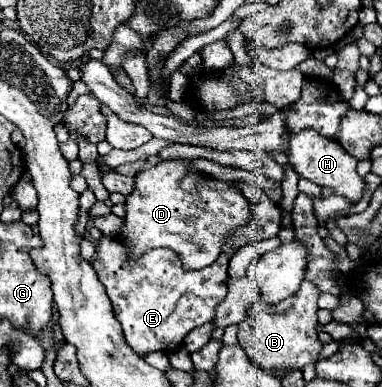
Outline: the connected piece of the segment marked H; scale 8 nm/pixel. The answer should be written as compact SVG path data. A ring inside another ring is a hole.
M304 129L296 135L290 135L288 161L292 169L298 173L298 177L304 177L320 187L328 187L334 191L334 195L340 195L350 203L358 203L366 191L364 179L356 173L358 161L350 157L350 153L346 153L338 141L330 141L312 129Z

